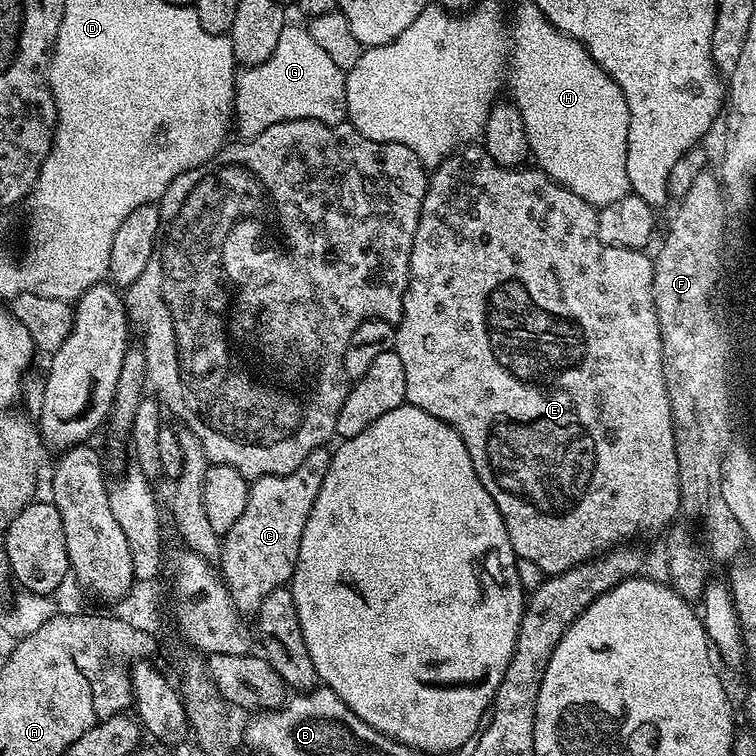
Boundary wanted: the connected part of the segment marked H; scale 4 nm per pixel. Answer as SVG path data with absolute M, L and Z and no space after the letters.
M535 2L522 5L512 20L512 96L526 126L528 151L535 167L593 206L613 204L618 198L629 195L626 178L628 100L618 82L590 58L577 40L555 28Z

